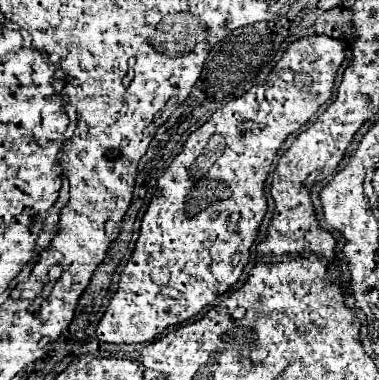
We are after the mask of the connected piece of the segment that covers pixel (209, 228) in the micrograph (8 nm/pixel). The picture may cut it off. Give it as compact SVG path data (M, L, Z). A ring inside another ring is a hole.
M331 36L301 38L287 48L283 58L271 70L269 78L245 94L245 102L227 102L189 136L181 154L157 182L157 186L169 186L169 190L157 188L157 194L153 196L143 216L141 234L135 244L131 262L125 266L119 280L119 290L111 298L111 304L97 326L97 338L101 342L151 342L169 326L185 324L191 316L199 314L239 280L245 264L249 262L249 248L255 242L261 220L267 212L265 178L271 170L271 162L275 160L285 138L307 124L319 106L331 98L335 76L343 62L345 44L341 40ZM235 212L241 214L239 230L229 232L229 216Z

